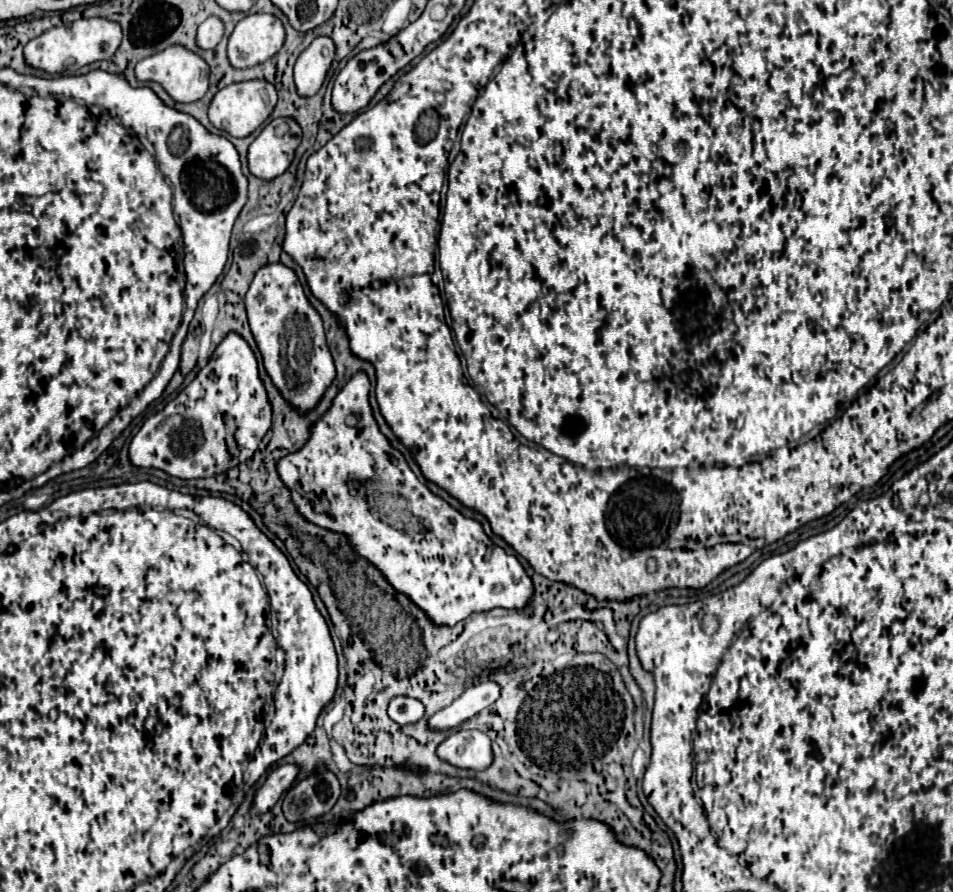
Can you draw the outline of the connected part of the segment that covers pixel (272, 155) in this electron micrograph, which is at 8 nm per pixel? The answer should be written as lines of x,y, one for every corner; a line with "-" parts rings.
294,118
272,120
248,148
250,172
262,180
280,176
290,166
300,140
302,128

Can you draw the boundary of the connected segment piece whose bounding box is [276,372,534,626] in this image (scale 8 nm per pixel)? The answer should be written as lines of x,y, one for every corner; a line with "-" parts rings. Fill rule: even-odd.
358,372
334,396
324,416
312,424
306,444
278,460
278,476
290,490
296,510
312,524
348,536
356,556
364,558
396,592
404,594
414,606
424,610
434,626
456,626
474,612
488,612
494,608
524,610
530,606
534,584
522,564
512,560
504,548
496,546
484,534
480,522
464,518
416,478
404,456
388,446
388,438
380,432
374,420
368,394
370,380
366,372

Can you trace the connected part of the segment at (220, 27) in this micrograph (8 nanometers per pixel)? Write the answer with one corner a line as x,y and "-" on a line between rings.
210,16
198,28
198,36
196,36
198,46
204,48
204,50
214,48
220,42
222,34
224,34
224,22
220,18
216,18
216,16

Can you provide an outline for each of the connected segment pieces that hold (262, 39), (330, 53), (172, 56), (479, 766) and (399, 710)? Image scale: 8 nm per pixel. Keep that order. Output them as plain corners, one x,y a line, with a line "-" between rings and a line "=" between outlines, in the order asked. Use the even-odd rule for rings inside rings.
250,14
242,18
228,42
228,60
234,68
250,68
272,58
284,44
282,22
272,14
=
318,36
314,42
298,56
294,66
294,80
300,96
314,96
330,70
336,46
328,36
=
172,44
162,52
152,54
136,64
136,78
140,82
154,80
162,84
164,90
178,102
194,102
202,98
208,90
208,76
210,76
210,66
206,64
206,60
202,60
196,52
190,52
182,44
=
456,730
440,746
436,754
458,768
484,770
492,764
490,738
478,730
=
398,696
388,706
388,716
398,724
418,722
424,718
424,704
410,696

